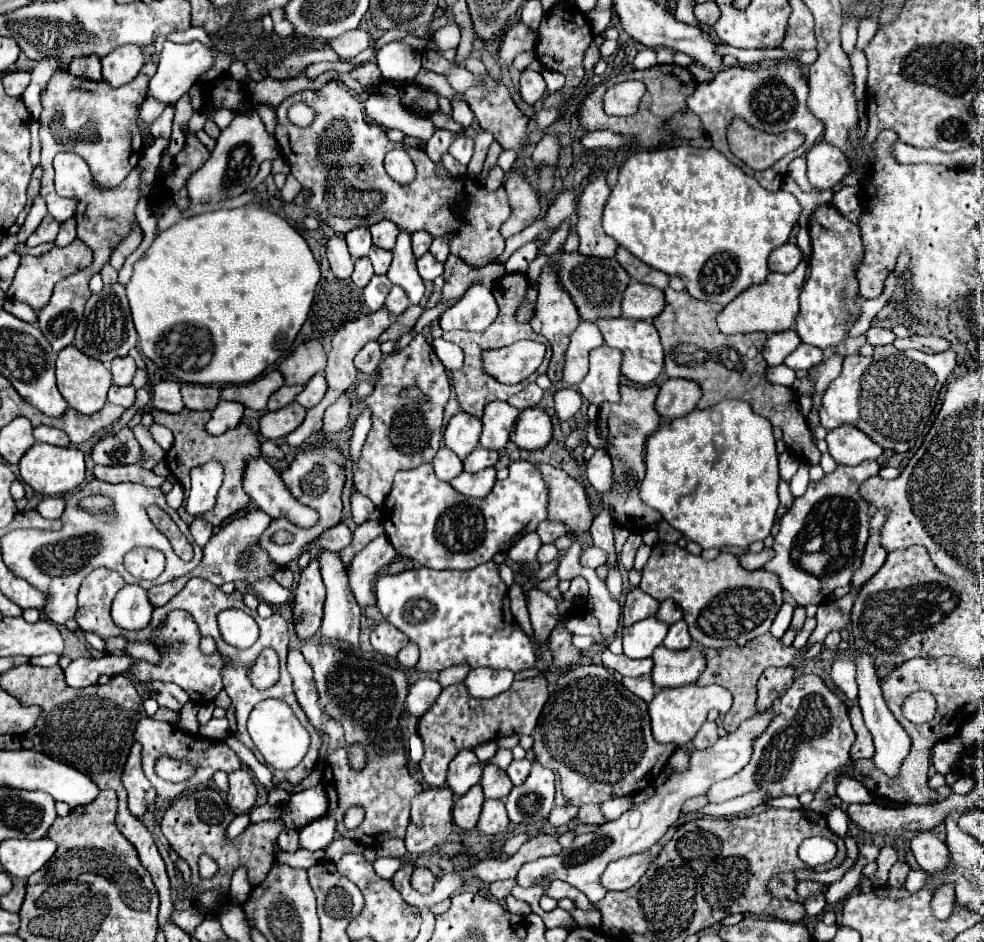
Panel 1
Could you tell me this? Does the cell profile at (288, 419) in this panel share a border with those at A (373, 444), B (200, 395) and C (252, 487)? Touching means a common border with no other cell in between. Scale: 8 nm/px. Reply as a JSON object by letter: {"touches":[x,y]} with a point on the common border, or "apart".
{"A":"apart","B":"apart","C":"apart"}

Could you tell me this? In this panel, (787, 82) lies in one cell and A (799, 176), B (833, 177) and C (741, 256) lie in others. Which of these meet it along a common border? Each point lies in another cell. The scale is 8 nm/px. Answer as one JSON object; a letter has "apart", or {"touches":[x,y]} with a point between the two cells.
{"A":{"touches":[791,160]},"B":{"touches":[811,146]},"C":{"touches":[744,171]}}

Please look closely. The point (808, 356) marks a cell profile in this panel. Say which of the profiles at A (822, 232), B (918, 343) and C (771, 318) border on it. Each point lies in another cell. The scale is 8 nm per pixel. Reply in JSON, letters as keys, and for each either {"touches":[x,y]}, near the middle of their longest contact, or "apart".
{"A":{"touches":[812,345]},"B":"apart","C":"apart"}

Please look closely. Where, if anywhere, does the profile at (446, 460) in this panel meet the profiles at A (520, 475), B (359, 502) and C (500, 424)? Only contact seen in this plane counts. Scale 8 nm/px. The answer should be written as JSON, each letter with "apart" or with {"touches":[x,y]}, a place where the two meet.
{"A":{"touches":[437,476]},"B":"apart","C":"apart"}

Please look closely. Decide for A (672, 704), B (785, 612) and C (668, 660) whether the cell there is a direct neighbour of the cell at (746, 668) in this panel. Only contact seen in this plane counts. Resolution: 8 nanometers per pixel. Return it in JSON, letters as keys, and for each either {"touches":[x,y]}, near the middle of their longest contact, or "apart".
{"A":{"touches":[723,687]},"B":{"touches":[773,636]},"C":{"touches":[705,664]}}

